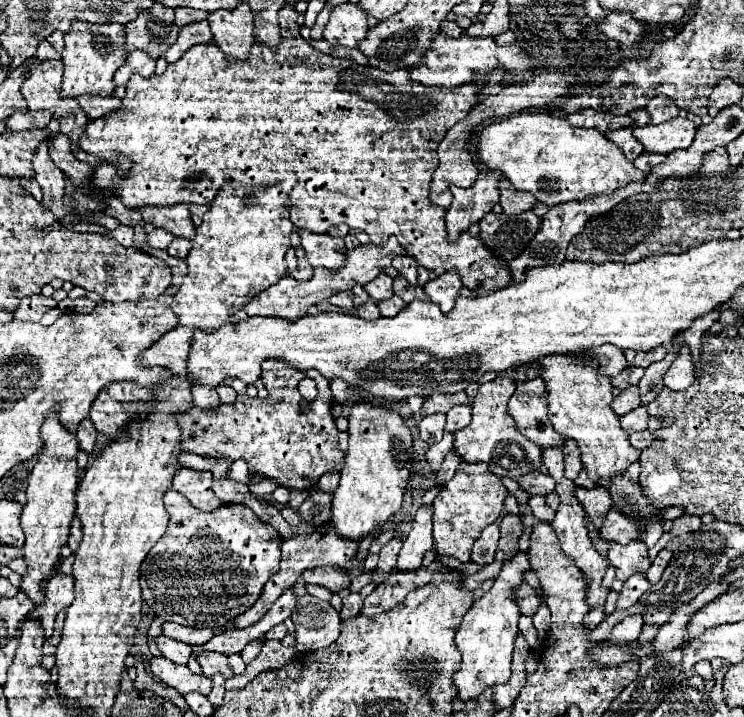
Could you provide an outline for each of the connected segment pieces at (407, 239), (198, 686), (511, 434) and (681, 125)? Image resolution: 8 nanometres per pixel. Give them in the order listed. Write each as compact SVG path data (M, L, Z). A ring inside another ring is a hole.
M280 27L280 48L276 52L268 50L268 46L262 44L254 44L254 48L250 50L250 58L248 60L234 60L232 56L226 56L224 52L220 52L218 46L214 44L196 44L194 48L190 48L178 62L168 64L168 68L164 70L164 74L154 74L150 78L138 76L134 74L128 84L126 84L126 96L122 98L122 108L102 116L95 120L90 120L87 124L84 134L79 141L79 147L83 151L95 156L98 160L102 160L104 164L98 164L92 168L92 178L90 178L90 188L88 190L80 190L78 186L74 186L74 182L70 182L70 190L64 194L64 208L72 214L88 214L94 212L94 208L98 208L98 212L106 210L106 202L104 196L116 196L122 200L124 206L138 210L142 206L170 206L170 204L178 204L178 202L186 202L186 204L210 204L222 184L226 184L226 180L234 180L240 184L252 184L252 186L270 186L270 184L280 184L282 190L286 192L284 199L288 204L288 218L294 224L295 228L304 228L304 230L312 230L312 232L328 232L332 226L338 224L346 224L348 228L360 228L370 236L370 242L376 246L382 246L390 234L396 234L398 241L405 250L414 256L422 266L426 266L428 270L432 270L434 274L444 274L450 270L456 270L462 284L466 288L478 288L478 294L490 294L494 290L506 288L510 284L510 270L506 266L506 262L500 262L496 256L490 254L490 250L484 246L484 242L480 238L472 238L468 232L462 232L462 236L458 238L456 244L450 244L446 240L446 224L444 224L444 208L432 206L428 200L428 186L432 180L432 174L438 166L438 158L436 158L436 148L438 142L442 142L444 134L458 122L462 120L472 106L476 104L476 94L480 92L482 84L480 82L470 82L470 84L462 84L458 88L452 90L434 90L434 88L426 88L414 80L410 80L408 70L396 70L396 72L382 72L370 66L360 66L352 60L346 58L334 58L330 54L322 54L320 50L312 48L303 38L298 30L284 30ZM126 156L128 160L132 160L132 168L126 174L118 172L118 158Z
M150 656L148 666L150 666L150 672L154 678L162 680L170 688L176 688L182 696L186 696L188 692L200 692L200 694L208 696L212 690L210 678L192 674L188 670L188 666L178 666L174 662L166 660L164 656Z
M498 376L498 380L480 384L478 394L472 404L472 422L454 434L454 450L466 462L486 462L490 464L490 472L496 476L520 478L528 472L536 472L542 464L540 448L526 440L522 432L518 432L514 418L508 414L508 400L516 390L516 382L508 376Z
M674 118L664 124L646 124L642 128L632 128L632 134L638 138L638 142L644 146L646 152L656 154L670 154L678 148L688 148L694 140L696 126L688 118Z

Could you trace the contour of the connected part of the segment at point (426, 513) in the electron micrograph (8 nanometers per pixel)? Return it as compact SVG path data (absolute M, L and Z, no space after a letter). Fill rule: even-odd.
M420 508L416 512L416 518L412 522L412 530L406 536L402 550L398 554L398 570L400 572L408 572L408 570L416 570L422 564L422 556L434 550L432 544L432 510L428 508Z

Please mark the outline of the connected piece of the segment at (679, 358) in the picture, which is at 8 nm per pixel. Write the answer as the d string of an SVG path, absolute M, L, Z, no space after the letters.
M678 334L676 340L678 340L678 352L674 362L664 374L664 386L670 390L686 390L694 382L694 362L682 334Z

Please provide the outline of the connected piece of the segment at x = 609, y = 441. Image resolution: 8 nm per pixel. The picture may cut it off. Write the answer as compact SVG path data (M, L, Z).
M546 356L540 362L540 376L548 390L550 422L558 434L576 440L588 476L600 480L624 474L626 468L640 458L640 450L630 444L630 432L622 432L622 426L618 424L620 416L616 416L610 406L614 400L614 386L610 384L610 378L602 376L594 362L582 364L576 362L574 356Z

